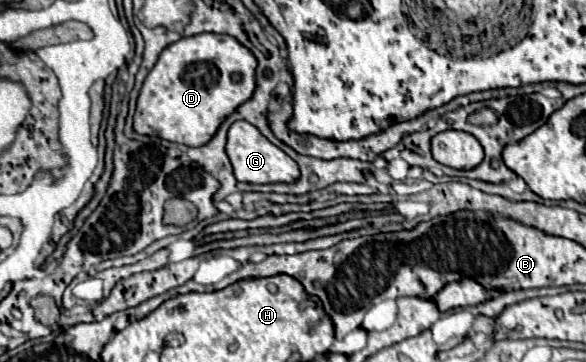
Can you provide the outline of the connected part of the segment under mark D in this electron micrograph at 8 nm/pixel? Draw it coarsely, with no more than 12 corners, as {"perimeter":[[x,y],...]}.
{"perimeter":[[226,34],[184,36],[148,72],[134,132],[210,142],[256,88]]}

